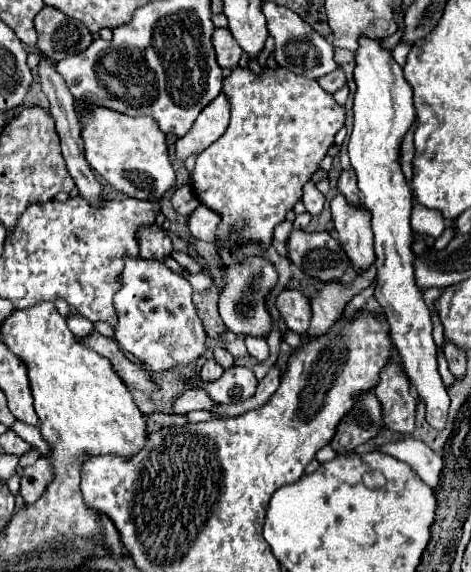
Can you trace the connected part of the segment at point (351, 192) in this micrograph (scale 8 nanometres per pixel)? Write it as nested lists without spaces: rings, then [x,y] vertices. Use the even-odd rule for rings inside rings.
[[[343,170],[339,178],[339,192],[351,202],[351,204],[361,204],[361,192],[357,188],[357,176],[353,170]]]

